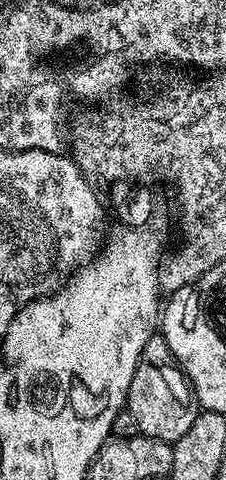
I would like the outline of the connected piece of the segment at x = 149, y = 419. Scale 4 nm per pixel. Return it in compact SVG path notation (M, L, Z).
M152 336L141 352L141 360L133 372L133 384L129 384L127 405L129 412L137 419L141 434L174 443L189 432L197 413L195 394L183 374L183 367L175 361L169 344L161 336Z

